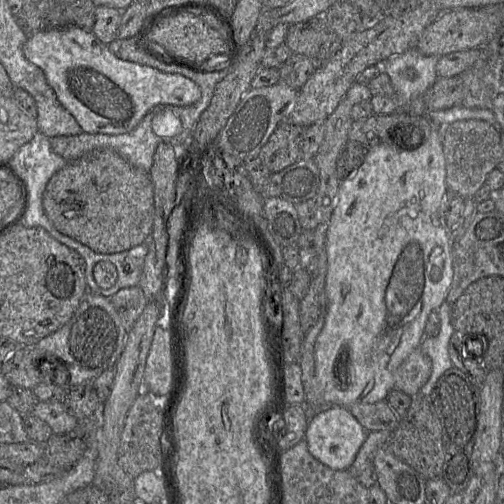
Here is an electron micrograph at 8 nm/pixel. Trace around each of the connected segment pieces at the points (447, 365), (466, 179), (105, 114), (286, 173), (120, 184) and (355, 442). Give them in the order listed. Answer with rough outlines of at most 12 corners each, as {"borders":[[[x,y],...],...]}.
{"borders":[[[451,304],[437,311],[440,331],[420,346],[430,358],[431,375],[419,392],[431,394],[444,372],[453,367],[448,351],[456,332]],[[485,121],[444,128],[447,189],[473,198],[503,157]],[[92,31],[28,36],[84,133],[132,131],[158,105],[189,106],[199,86],[117,58]],[[314,158],[272,173],[263,198],[294,205],[315,198],[320,182]],[[96,149],[49,180],[43,209],[101,254],[146,242],[149,174]],[[342,406],[315,411],[304,439],[310,454],[347,470],[368,432]]]}

